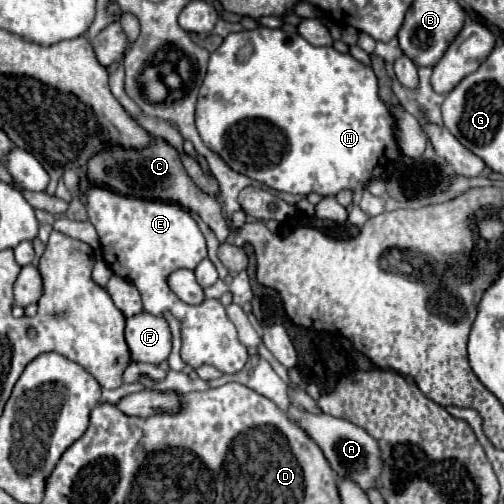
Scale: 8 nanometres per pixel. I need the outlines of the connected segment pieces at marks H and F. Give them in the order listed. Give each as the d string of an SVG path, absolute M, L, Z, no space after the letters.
M254 28L254 30L242 30L228 34L220 48L210 54L208 62L208 74L202 82L198 104L196 104L196 128L204 140L204 144L214 150L232 170L258 180L266 184L268 188L280 190L280 192L290 192L290 194L300 194L306 196L310 192L316 192L320 196L336 196L340 190L358 190L358 188L368 188L370 180L374 178L384 178L382 172L386 170L386 162L390 156L400 154L398 140L396 140L396 130L398 130L398 120L392 116L392 108L378 96L378 78L372 72L370 66L358 62L350 54L340 54L332 46L322 46L316 48L308 44L300 34L286 34L284 30L272 30L272 28Z
M140 312L126 320L124 336L134 362L160 364L170 356L172 334L164 316Z

